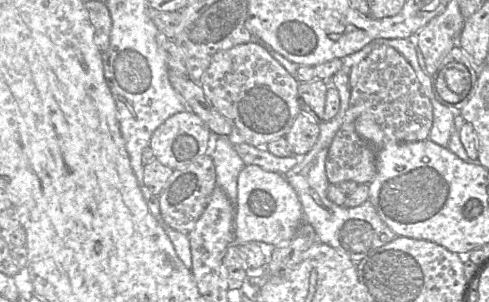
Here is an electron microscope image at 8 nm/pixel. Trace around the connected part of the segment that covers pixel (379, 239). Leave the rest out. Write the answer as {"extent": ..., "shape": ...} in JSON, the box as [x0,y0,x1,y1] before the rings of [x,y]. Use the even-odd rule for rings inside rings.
{"extent":[284,39,433,261],"shape":[[[375,39],[364,46],[361,50],[342,58],[342,67],[331,78],[333,85],[339,92],[340,108],[334,118],[324,121],[319,125],[319,136],[313,148],[304,156],[297,156],[298,163],[291,168],[284,177],[296,191],[303,209],[304,221],[309,223],[315,230],[319,242],[327,244],[345,254],[351,261],[362,260],[370,251],[379,248],[396,237],[396,234],[382,221],[376,209],[370,201],[356,207],[338,206],[327,195],[329,182],[326,176],[326,158],[332,140],[344,122],[346,111],[349,107],[351,92],[359,76],[361,61],[380,45],[388,45],[396,49],[409,62],[420,84],[427,93],[433,93],[431,77],[419,66],[416,50],[407,39]]]}

